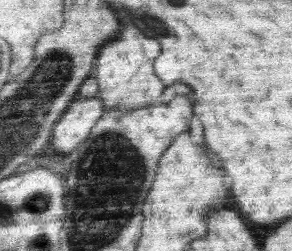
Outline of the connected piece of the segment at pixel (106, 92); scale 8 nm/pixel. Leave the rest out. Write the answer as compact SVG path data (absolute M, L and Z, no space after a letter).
M124 19L123 23L126 26L121 30L120 36L117 36L117 40L113 40L113 43L107 43L103 46L94 68L94 78L98 83L98 96L104 101L107 110L117 107L121 111L131 111L156 104L157 98L163 94L166 87L154 74L154 60L161 54L159 42L153 38L147 38L141 30L137 30L127 20Z

